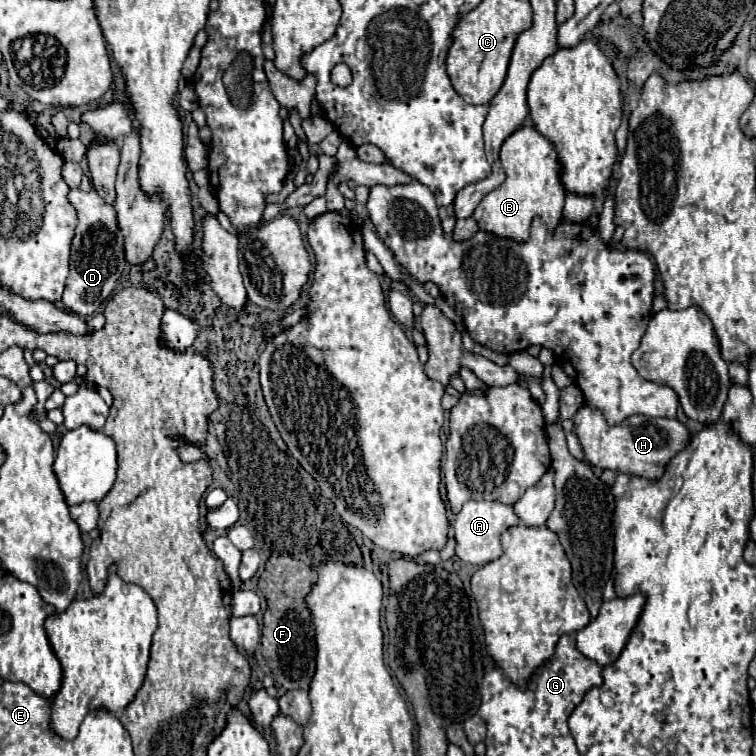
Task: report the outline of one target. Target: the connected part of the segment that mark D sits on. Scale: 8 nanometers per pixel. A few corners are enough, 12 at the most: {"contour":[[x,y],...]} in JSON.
{"contour":[[98,192],[78,210],[66,310],[90,316],[120,278],[124,238]]}

